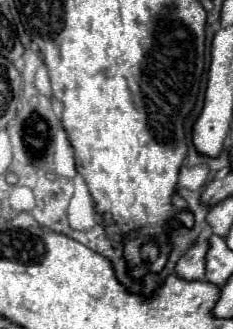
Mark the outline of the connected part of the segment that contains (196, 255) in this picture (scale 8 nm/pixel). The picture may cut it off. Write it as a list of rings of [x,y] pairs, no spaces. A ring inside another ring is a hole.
[[[201,240],[197,244],[193,244],[183,258],[177,262],[175,272],[177,276],[185,278],[185,280],[203,280],[205,278],[205,258],[207,258],[207,250],[209,250],[209,240]]]

